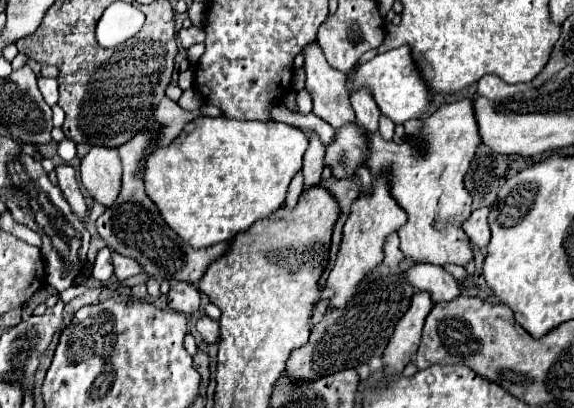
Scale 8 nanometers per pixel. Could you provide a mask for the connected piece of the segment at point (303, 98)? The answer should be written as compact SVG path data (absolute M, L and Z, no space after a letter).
M299 91L299 95L297 95L297 103L299 103L299 113L311 113L311 109L313 109L313 99L311 99L311 95L309 95L309 91Z

